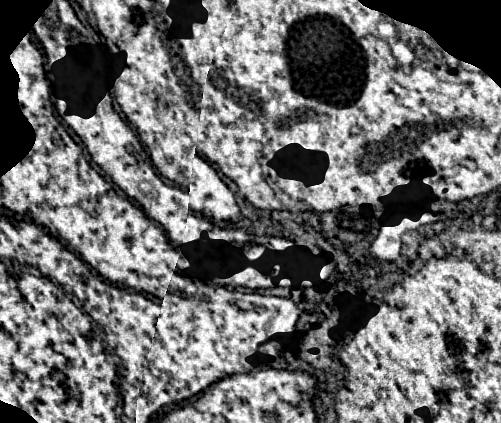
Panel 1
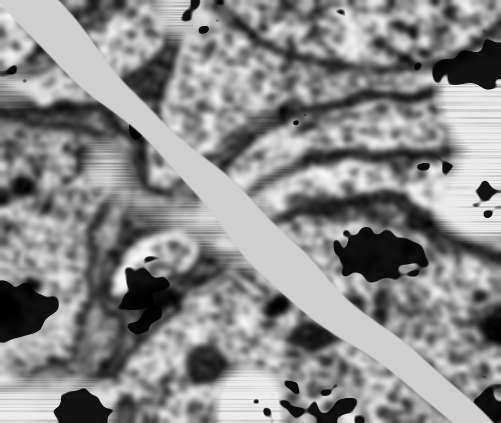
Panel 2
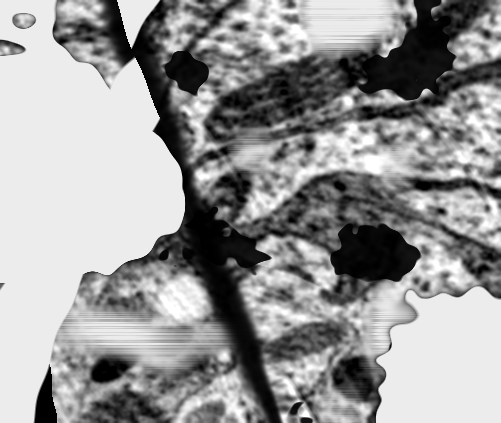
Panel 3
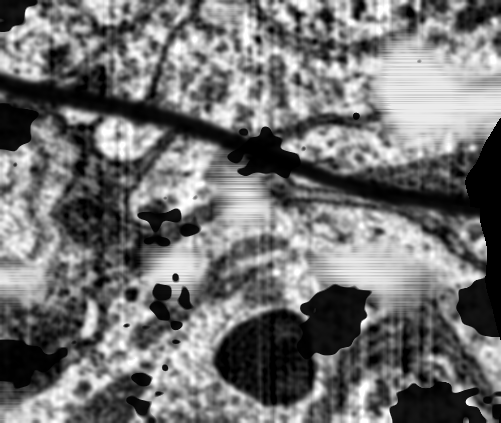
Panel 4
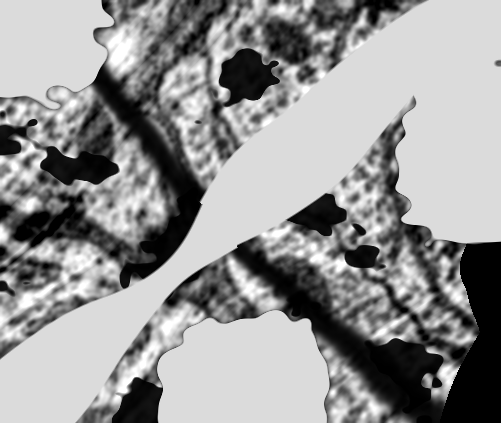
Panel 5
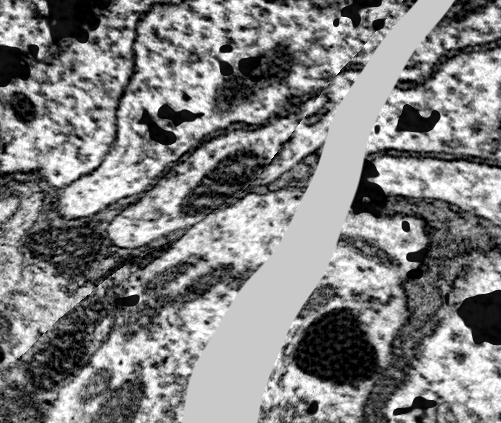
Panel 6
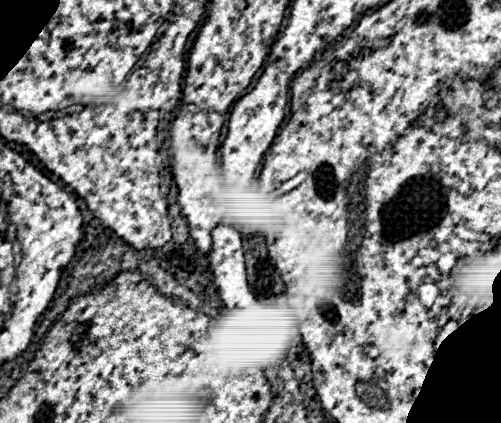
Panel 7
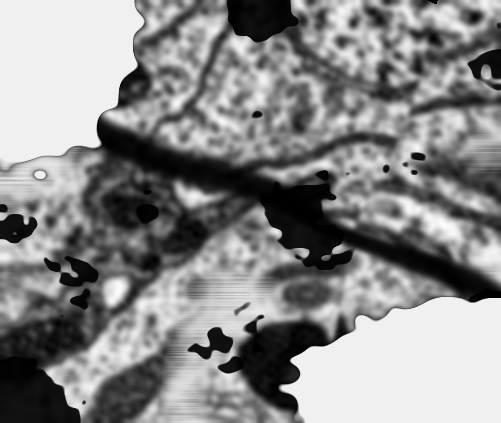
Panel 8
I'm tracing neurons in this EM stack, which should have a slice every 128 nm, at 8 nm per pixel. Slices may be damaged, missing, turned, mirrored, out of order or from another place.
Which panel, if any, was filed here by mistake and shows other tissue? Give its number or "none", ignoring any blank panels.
none

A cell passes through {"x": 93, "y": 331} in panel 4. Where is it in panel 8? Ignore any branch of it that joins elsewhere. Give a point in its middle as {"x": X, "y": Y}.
{"x": 116, "y": 289}

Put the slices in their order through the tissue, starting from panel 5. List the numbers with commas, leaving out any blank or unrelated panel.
5, 3, 6, 4, 8, 1, 7, 2

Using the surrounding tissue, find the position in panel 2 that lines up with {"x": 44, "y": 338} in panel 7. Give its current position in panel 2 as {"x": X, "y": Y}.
{"x": 10, "y": 125}

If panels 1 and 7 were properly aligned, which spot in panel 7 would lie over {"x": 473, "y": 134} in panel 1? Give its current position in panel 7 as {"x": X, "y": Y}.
{"x": 381, "y": 370}

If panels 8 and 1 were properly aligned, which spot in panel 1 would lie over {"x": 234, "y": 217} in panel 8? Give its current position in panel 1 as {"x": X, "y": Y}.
{"x": 302, "y": 210}

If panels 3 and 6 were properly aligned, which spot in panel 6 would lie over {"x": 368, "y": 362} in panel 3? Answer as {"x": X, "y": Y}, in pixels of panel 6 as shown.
{"x": 343, "y": 334}

